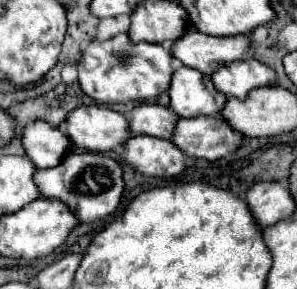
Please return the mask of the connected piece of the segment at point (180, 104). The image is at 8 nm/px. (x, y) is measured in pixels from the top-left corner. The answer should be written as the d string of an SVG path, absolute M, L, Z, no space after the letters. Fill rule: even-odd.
M179 67L173 73L167 93L171 97L171 109L179 117L217 115L227 103L227 97L213 87L211 77L189 67Z

